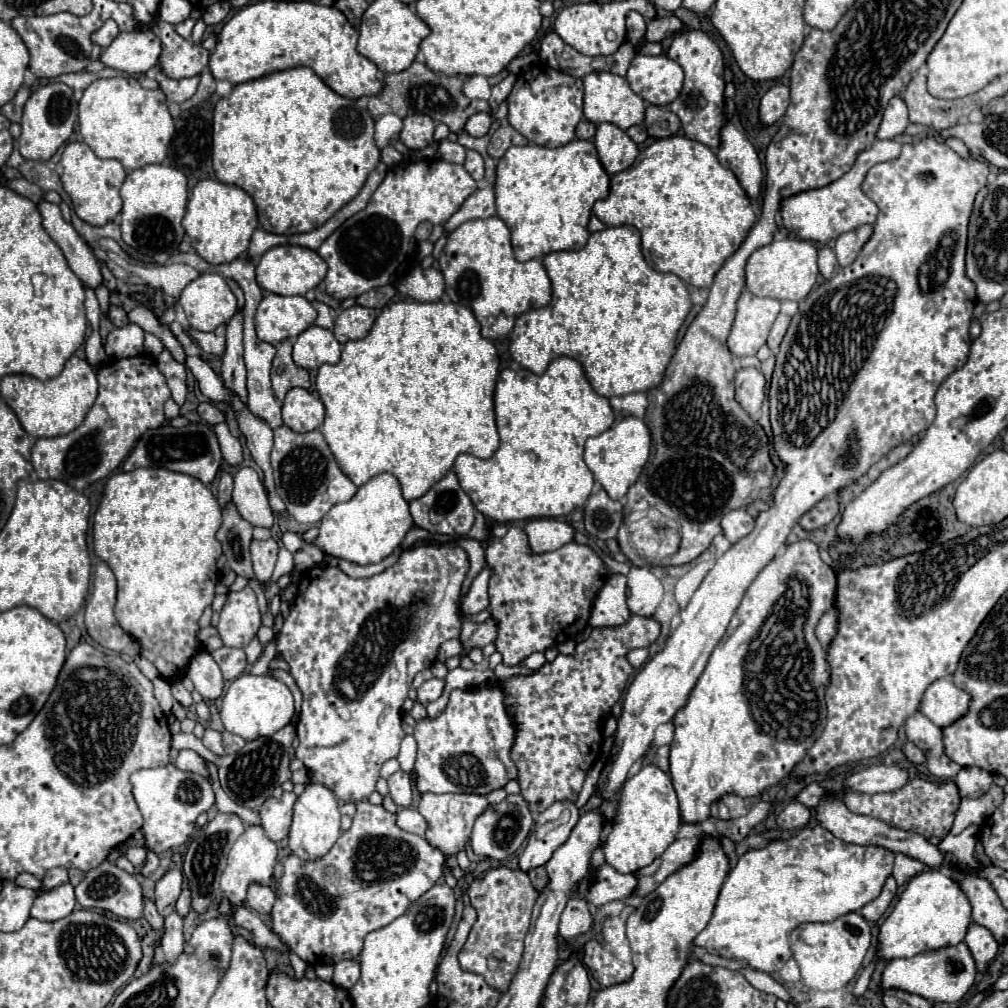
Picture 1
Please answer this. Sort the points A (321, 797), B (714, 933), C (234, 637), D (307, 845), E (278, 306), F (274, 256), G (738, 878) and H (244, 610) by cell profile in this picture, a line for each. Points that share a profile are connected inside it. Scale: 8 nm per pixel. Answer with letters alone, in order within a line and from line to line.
A D
B G
C H
E
F

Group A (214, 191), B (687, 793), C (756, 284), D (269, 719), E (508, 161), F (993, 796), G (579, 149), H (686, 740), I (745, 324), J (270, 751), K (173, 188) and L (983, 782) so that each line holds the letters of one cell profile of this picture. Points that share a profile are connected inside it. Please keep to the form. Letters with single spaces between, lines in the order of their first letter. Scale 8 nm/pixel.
A
B H
C
D
E G
F
I
J
K
L

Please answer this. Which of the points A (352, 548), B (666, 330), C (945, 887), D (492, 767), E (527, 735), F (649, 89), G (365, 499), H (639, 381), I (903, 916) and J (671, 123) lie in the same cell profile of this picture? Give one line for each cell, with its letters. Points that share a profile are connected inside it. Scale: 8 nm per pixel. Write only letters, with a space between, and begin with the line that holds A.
A G
B H
C I
D
E
F
J

